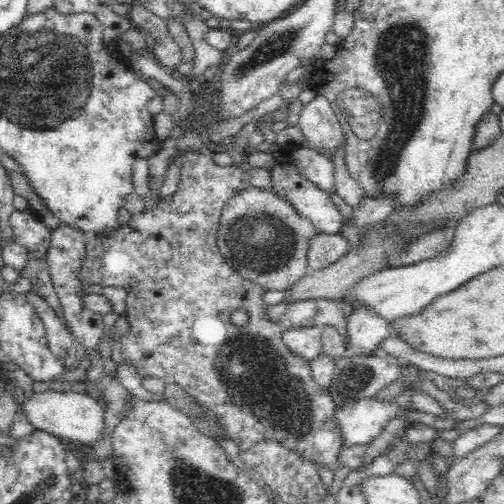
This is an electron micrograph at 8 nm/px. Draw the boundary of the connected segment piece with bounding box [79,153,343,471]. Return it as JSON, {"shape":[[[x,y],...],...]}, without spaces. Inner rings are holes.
{"shape":[[[200,153],[184,154],[179,159],[179,163],[181,168],[180,183],[171,199],[167,201],[160,199],[156,208],[152,208],[152,210],[145,209],[143,213],[132,213],[132,219],[128,224],[118,226],[109,235],[85,234],[86,258],[84,258],[82,266],[79,268],[79,279],[88,285],[100,284],[102,287],[127,286],[124,314],[128,320],[129,331],[125,336],[117,338],[112,345],[112,360],[116,363],[116,366],[118,364],[131,364],[142,378],[153,376],[162,378],[166,383],[174,382],[179,384],[186,391],[186,394],[194,397],[196,402],[200,403],[202,411],[208,417],[216,417],[214,421],[218,421],[224,427],[227,436],[236,442],[239,450],[250,450],[260,440],[275,440],[283,444],[288,450],[293,450],[306,460],[311,460],[318,467],[322,464],[332,471],[336,471],[339,467],[342,467],[336,461],[340,450],[343,448],[342,433],[340,433],[340,427],[338,427],[338,423],[334,419],[335,404],[330,398],[329,391],[324,391],[324,389],[318,387],[318,383],[312,378],[309,362],[304,358],[293,355],[293,352],[290,351],[283,341],[282,329],[280,329],[278,322],[276,320],[272,321],[270,316],[266,315],[267,307],[262,299],[262,294],[266,291],[265,288],[247,278],[241,277],[226,262],[217,245],[217,232],[218,228],[220,228],[220,218],[224,205],[231,196],[237,195],[238,192],[251,185],[248,172],[243,171],[239,165],[218,166],[213,162],[212,158]],[[234,310],[245,310],[249,316],[248,324],[241,328],[234,326],[230,321],[230,316],[232,316]]]}

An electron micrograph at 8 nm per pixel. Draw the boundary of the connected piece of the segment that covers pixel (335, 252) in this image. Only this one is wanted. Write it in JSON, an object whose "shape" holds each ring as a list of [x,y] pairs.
{"shape":[[[316,234],[310,241],[307,250],[308,271],[317,272],[330,266],[338,260],[346,251],[349,252],[348,239],[341,234]]]}

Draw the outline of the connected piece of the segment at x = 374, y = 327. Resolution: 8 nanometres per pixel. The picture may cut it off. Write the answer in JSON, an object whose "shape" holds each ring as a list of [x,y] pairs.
{"shape":[[[362,303],[347,314],[346,352],[359,358],[380,353],[379,344],[392,334],[391,323]]]}

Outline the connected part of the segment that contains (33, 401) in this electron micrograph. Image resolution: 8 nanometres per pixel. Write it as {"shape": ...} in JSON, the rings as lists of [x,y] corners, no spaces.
{"shape":[[[68,387],[64,391],[56,392],[48,389],[43,392],[33,392],[28,398],[20,396],[17,408],[24,411],[26,420],[34,425],[34,430],[41,430],[57,436],[63,441],[76,440],[91,447],[100,440],[104,432],[104,404],[93,391],[86,393],[73,392]]]}

